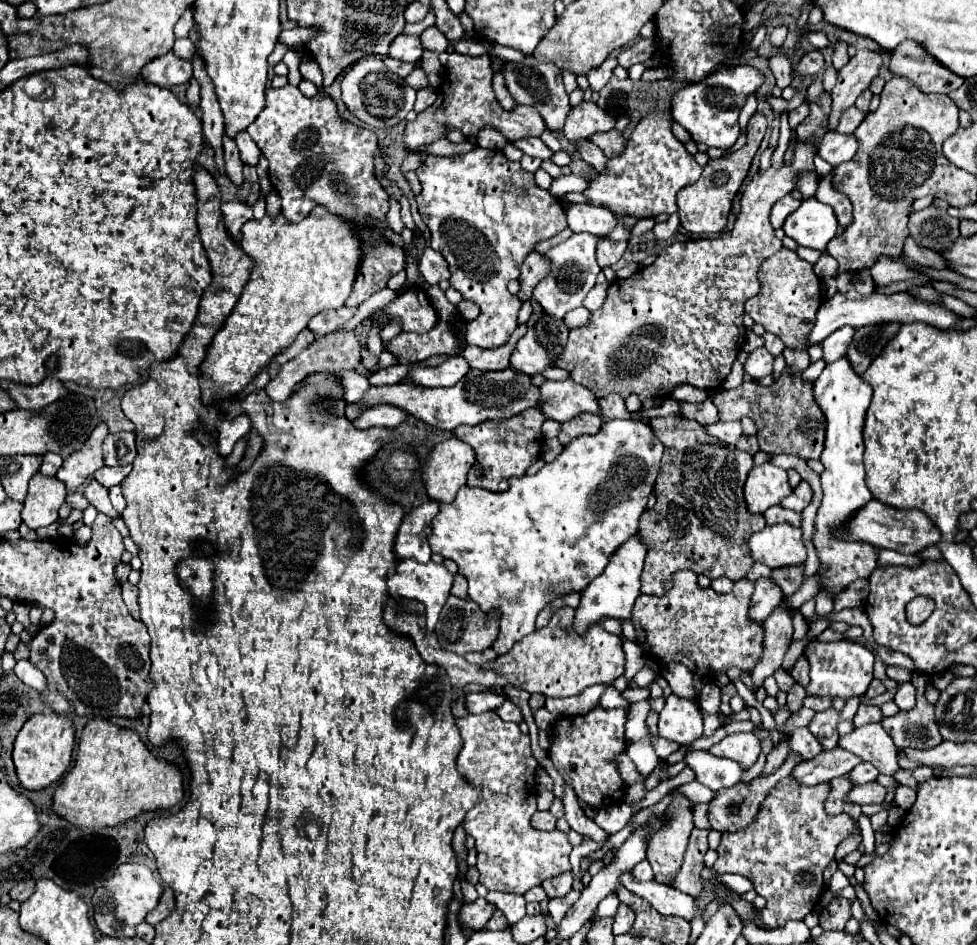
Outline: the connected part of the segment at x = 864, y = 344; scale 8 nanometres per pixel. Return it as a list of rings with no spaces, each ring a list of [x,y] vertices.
[[[884,322],[884,324],[856,328],[854,340],[846,352],[848,360],[852,362],[852,368],[858,374],[864,374],[864,370],[872,364],[872,360],[880,356],[884,346],[898,334],[900,326],[902,324],[898,322]]]

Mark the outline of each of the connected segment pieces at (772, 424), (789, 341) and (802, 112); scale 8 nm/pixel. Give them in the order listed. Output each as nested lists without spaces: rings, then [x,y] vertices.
[[[790,366],[784,368],[782,376],[772,386],[762,386],[756,380],[742,382],[734,390],[724,390],[712,398],[712,402],[718,408],[720,420],[740,420],[742,416],[748,416],[754,420],[758,428],[758,444],[762,452],[768,454],[794,454],[804,460],[818,460],[824,450],[824,412],[816,406],[814,394],[812,394],[812,382],[804,380],[802,374],[792,374]]]
[[[782,248],[776,256],[768,258],[760,266],[760,292],[750,298],[744,310],[754,318],[756,324],[762,324],[768,332],[780,336],[784,346],[808,350],[808,330],[812,330],[812,322],[816,318],[816,310],[822,306],[822,282],[814,272],[814,264],[802,260],[794,250]]]
[[[808,102],[800,104],[796,110],[790,112],[790,116],[788,116],[788,120],[790,120],[790,128],[796,128],[806,116],[808,116]]]

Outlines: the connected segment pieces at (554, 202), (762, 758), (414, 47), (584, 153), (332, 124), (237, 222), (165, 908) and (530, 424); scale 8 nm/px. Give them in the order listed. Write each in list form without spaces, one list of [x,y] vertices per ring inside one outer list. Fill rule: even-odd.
[[[474,148],[462,156],[428,156],[428,160],[416,170],[416,176],[422,184],[422,192],[416,196],[416,202],[418,212],[432,234],[430,246],[444,254],[452,272],[452,288],[456,288],[464,300],[470,300],[480,308],[480,316],[466,324],[468,344],[482,346],[484,350],[504,346],[518,328],[518,312],[522,306],[520,298],[510,294],[508,282],[520,276],[524,258],[534,252],[538,242],[550,240],[568,226],[562,202],[550,194],[550,190],[536,186],[534,174],[520,168],[520,162],[510,162],[500,150]],[[516,182],[522,182],[522,188],[526,190],[524,194],[516,194]]]
[[[761,753],[756,761],[756,763],[750,767],[740,782],[748,783],[751,782],[756,776],[759,776],[766,764],[766,755]]]
[[[400,34],[392,40],[392,46],[388,50],[390,58],[402,60],[402,62],[410,62],[410,64],[418,64],[420,56],[422,56],[422,44],[418,36],[408,36],[408,34]]]
[[[584,140],[584,142],[576,142],[574,144],[576,150],[580,152],[582,160],[586,160],[588,164],[592,164],[596,168],[596,172],[602,172],[606,168],[606,156],[592,144],[592,140]]]
[[[286,84],[278,90],[266,90],[266,108],[248,126],[248,134],[270,162],[270,182],[280,194],[282,212],[290,222],[306,218],[316,204],[324,204],[330,212],[362,226],[364,258],[348,306],[362,304],[372,294],[386,288],[386,282],[394,274],[404,270],[404,252],[398,246],[392,246],[372,226],[374,220],[386,222],[388,212],[388,194],[374,174],[378,140],[372,130],[348,122],[338,112],[330,94],[318,92],[308,98],[298,86]]]
[[[232,200],[232,202],[222,204],[222,214],[224,214],[224,222],[230,236],[240,238],[242,224],[252,218],[252,206],[244,200]]]
[[[164,886],[164,892],[162,892],[162,896],[160,896],[160,902],[158,902],[158,906],[146,916],[146,922],[148,922],[150,926],[156,926],[156,924],[162,922],[164,918],[168,918],[168,916],[172,914],[172,910],[174,910],[174,892],[172,892],[170,886]]]
[[[524,410],[504,422],[482,422],[478,426],[460,426],[454,430],[456,438],[468,442],[476,450],[476,466],[468,472],[468,486],[478,486],[492,492],[504,492],[508,478],[524,476],[526,468],[540,458],[540,438],[544,414],[540,410]]]

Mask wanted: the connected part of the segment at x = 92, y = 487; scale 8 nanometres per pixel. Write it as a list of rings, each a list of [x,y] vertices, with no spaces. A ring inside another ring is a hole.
[[[92,480],[92,482],[86,486],[84,496],[86,496],[86,500],[88,500],[88,502],[90,502],[90,504],[98,510],[98,512],[108,514],[110,518],[118,516],[118,514],[116,514],[116,510],[112,508],[112,504],[110,504],[110,498],[108,498],[108,488],[100,486],[96,480]]]

